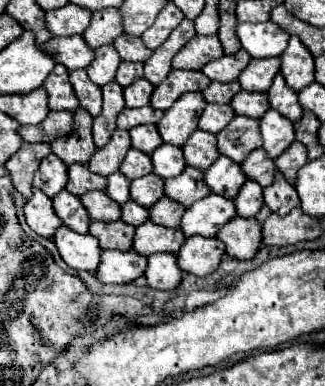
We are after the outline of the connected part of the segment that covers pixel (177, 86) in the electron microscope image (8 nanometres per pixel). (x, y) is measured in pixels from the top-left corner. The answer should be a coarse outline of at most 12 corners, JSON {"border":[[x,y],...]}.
{"border":[[172,70],[150,104],[168,110],[186,92],[204,92],[204,72]]}

